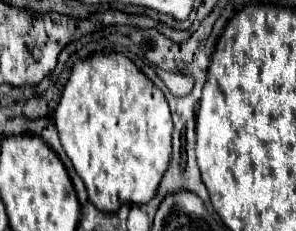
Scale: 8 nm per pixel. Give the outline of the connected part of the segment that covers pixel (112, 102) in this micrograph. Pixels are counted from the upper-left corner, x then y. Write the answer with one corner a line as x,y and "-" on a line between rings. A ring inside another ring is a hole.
95,54
79,60
63,88
59,108
55,110
55,126
61,144
83,178
89,200
101,212
117,212
123,204
147,204
159,188
163,174
171,162
171,114
163,92
123,54

